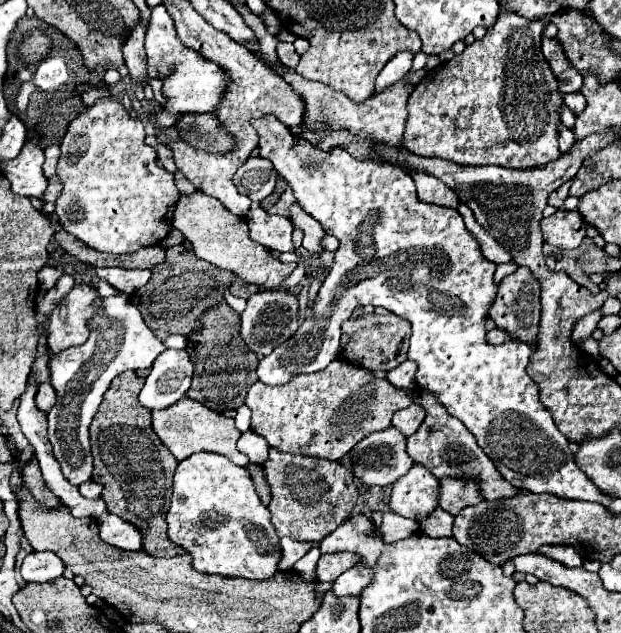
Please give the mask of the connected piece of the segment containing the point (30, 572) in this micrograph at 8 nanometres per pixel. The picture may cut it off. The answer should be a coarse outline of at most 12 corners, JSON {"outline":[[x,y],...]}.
{"outline":[[33,551],[21,564],[25,582],[51,582],[65,572],[57,554]]}

